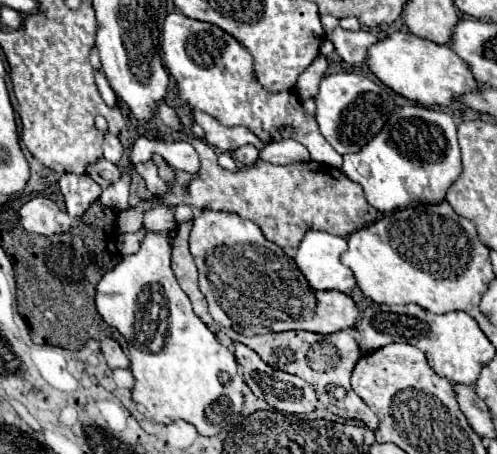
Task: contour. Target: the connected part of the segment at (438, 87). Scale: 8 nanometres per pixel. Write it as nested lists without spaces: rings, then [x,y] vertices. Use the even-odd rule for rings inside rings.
[[[394,32],[378,40],[368,50],[366,64],[380,82],[398,92],[400,96],[424,106],[448,106],[466,92],[476,92],[480,82],[470,72],[468,64],[448,46],[418,38],[410,32]]]

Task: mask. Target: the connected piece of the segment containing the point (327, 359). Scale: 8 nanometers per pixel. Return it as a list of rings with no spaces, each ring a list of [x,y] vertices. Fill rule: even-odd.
[[[224,330],[224,334],[230,336],[234,342],[242,342],[248,348],[252,348],[268,366],[304,378],[308,384],[314,386],[318,400],[332,414],[342,416],[342,418],[360,420],[372,430],[378,428],[378,420],[376,420],[374,412],[368,408],[368,404],[364,404],[364,400],[360,400],[360,396],[356,396],[356,392],[350,386],[352,368],[356,366],[356,360],[362,356],[352,330],[338,330],[334,334],[288,330],[288,332],[264,334],[264,336],[252,336],[252,338],[232,332],[232,330]]]

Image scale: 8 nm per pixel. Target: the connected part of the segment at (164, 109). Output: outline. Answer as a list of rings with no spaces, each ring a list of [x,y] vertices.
[[[160,104],[160,106],[158,106],[158,118],[160,118],[168,128],[176,128],[176,132],[182,132],[182,130],[184,130],[184,126],[182,126],[178,114],[174,112],[174,108],[168,108],[166,104]]]

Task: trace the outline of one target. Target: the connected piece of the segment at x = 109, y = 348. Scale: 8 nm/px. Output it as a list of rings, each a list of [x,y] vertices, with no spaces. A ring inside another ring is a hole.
[[[106,338],[106,340],[100,342],[100,346],[102,346],[102,354],[104,354],[104,358],[106,358],[106,362],[108,362],[108,366],[112,370],[114,368],[130,368],[130,360],[122,352],[122,348],[120,348],[120,344],[116,340]]]

